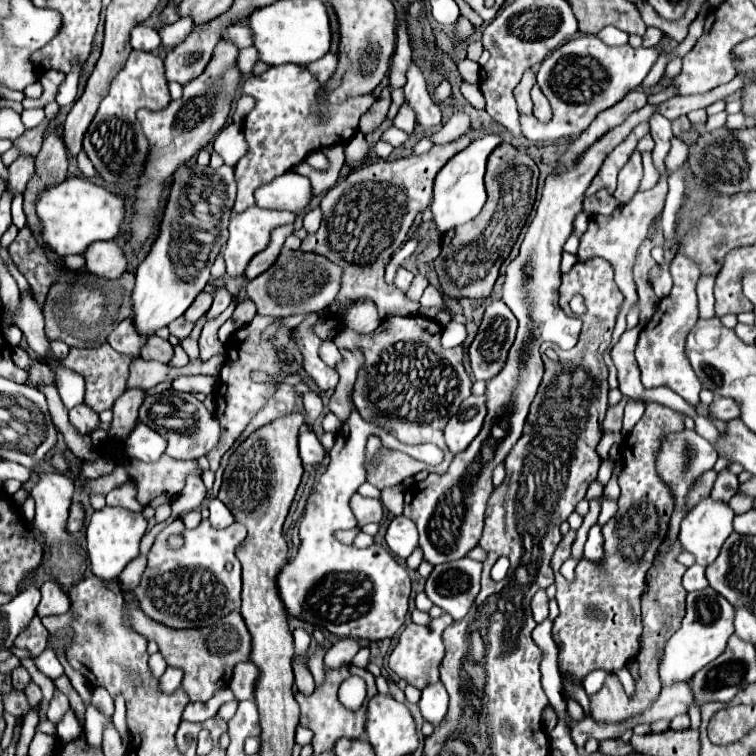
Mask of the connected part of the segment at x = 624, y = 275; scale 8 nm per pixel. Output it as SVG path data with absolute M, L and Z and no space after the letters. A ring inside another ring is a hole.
M661 178L653 190L639 192L629 204L619 206L613 216L593 216L589 220L587 232L581 236L581 246L579 246L579 252L577 252L579 260L589 260L589 258L601 256L607 262L611 262L611 266L615 270L615 282L617 282L619 290L625 296L625 300L623 300L623 314L617 316L617 324L615 324L615 332L613 332L613 344L619 340L619 336L627 328L627 324L625 324L627 310L631 308L631 304L637 302L637 292L635 292L635 282L633 282L633 266L635 266L637 250L639 250L641 242L647 238L651 220L655 218L657 212L663 210L665 194L667 194L667 178Z

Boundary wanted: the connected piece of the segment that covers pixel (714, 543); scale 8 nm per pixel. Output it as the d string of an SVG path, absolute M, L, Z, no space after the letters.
M711 498L699 502L681 522L679 544L695 556L695 562L709 566L733 532L733 510Z

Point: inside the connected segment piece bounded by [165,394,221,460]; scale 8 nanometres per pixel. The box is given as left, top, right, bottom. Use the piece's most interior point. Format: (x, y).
(184, 445)

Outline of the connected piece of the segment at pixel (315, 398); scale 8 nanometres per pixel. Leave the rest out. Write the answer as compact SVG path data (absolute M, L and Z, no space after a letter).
M309 392L303 396L304 411L307 417L307 426L311 428L311 424L315 422L315 418L321 414L323 410L323 402L321 402L321 397L315 392Z

